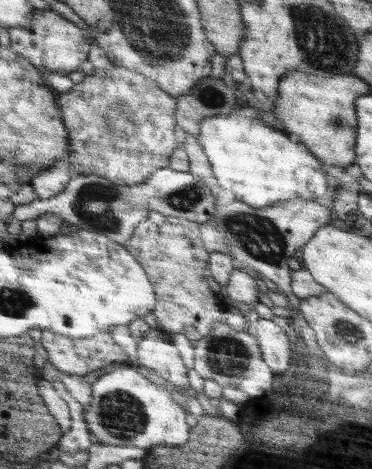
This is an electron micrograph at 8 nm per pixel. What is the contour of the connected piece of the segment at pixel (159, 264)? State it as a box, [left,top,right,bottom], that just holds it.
[123,219,231,343]

